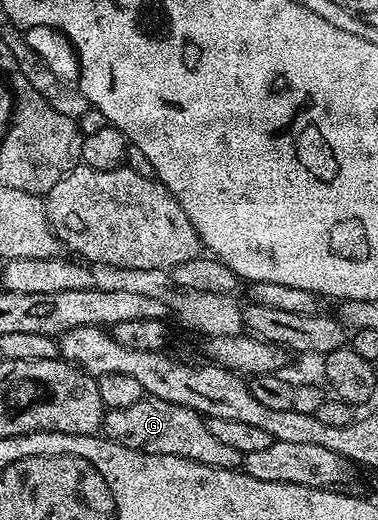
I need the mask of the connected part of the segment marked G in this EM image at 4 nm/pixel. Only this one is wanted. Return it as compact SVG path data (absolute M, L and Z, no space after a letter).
M148 396L134 402L134 406L126 406L126 410L107 409L102 432L107 439L113 440L116 444L146 454L181 456L211 468L236 470L244 463L244 453L230 450L230 446L222 446L222 442L218 442L218 438L210 434L207 419L199 412L186 406L178 406L174 402L159 400L157 396Z

